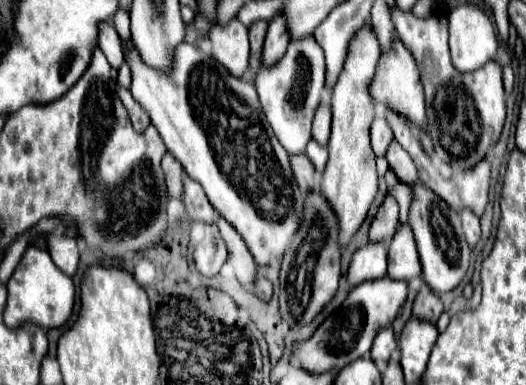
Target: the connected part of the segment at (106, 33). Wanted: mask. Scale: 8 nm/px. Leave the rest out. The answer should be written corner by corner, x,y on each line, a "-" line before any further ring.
100,23
100,39
98,39
98,45
100,49
104,51
108,63
118,69
122,63
124,63
124,57
122,57
122,49
120,49
120,37
114,29
112,23

